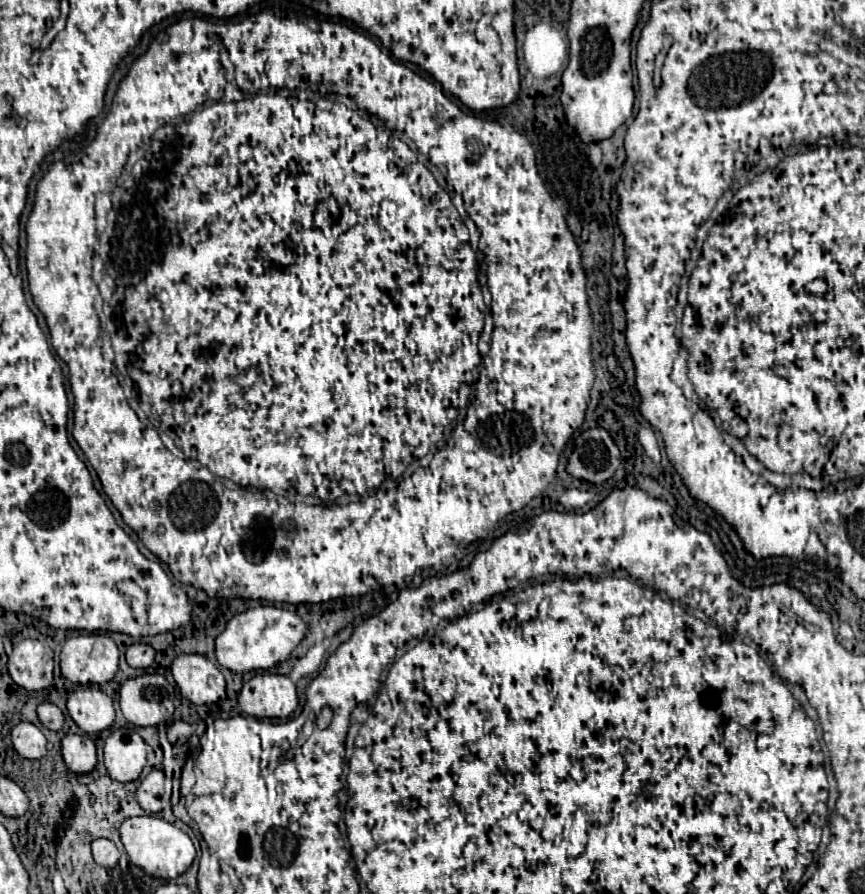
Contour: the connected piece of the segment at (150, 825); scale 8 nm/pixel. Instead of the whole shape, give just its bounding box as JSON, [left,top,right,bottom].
[119,814,195,878]

